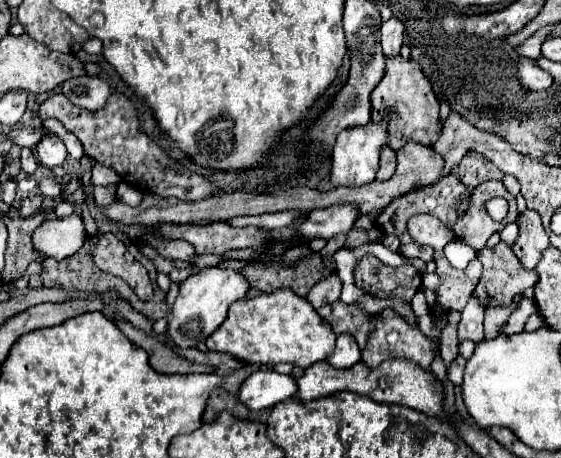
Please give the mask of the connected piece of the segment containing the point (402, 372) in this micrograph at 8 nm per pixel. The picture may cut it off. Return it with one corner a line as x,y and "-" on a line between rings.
388,360
388,362
380,364
380,368
376,368
376,370
370,370
364,362
358,362
348,370
336,370
328,362
316,362
316,364
306,368
306,372
296,380
296,384
298,384
298,390
296,390
296,394
292,398
300,400
300,402
320,400
324,396
348,390
348,392
368,396
368,398
372,398
376,402
404,404
404,406
420,410
420,412
424,412
428,416
446,418
442,414
444,386
432,374
424,372
422,368
416,368
416,364
412,364
410,360

